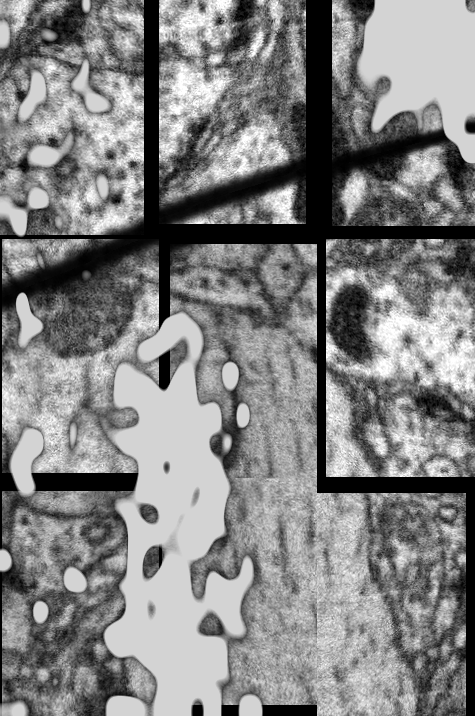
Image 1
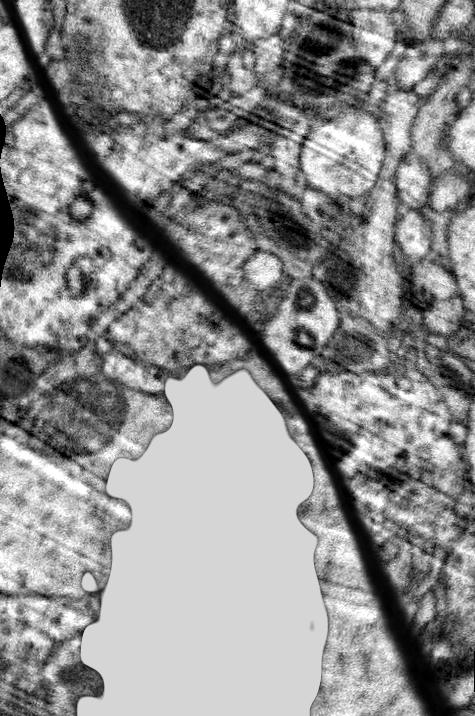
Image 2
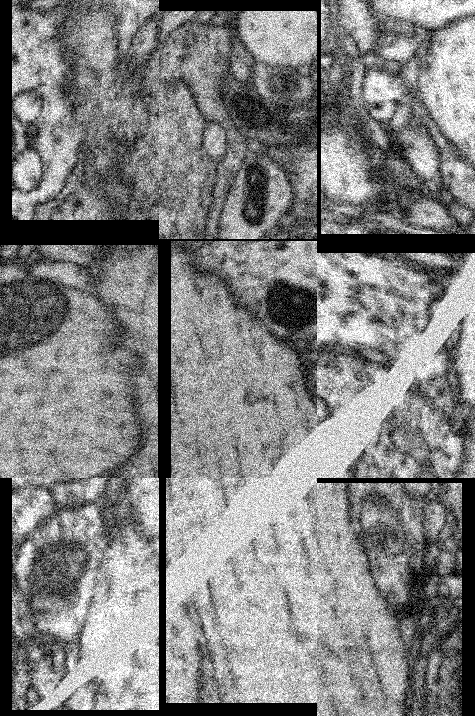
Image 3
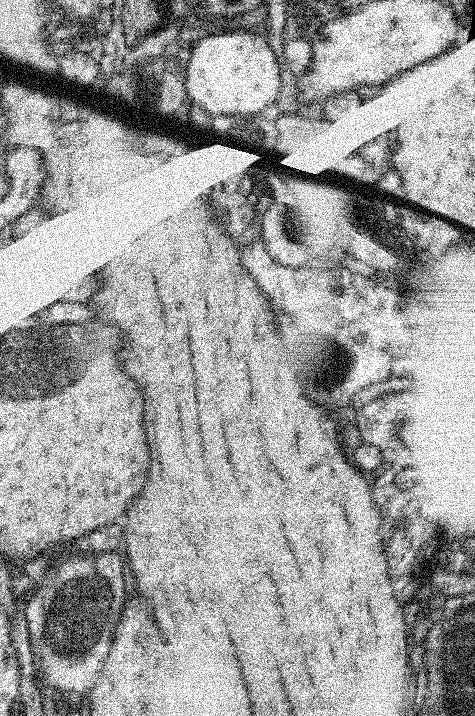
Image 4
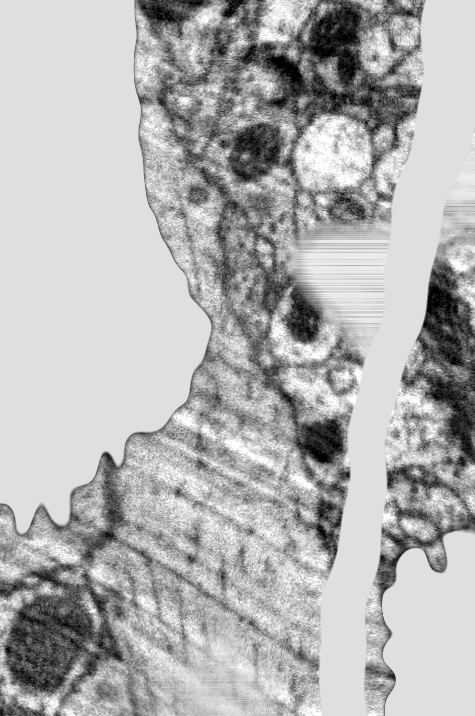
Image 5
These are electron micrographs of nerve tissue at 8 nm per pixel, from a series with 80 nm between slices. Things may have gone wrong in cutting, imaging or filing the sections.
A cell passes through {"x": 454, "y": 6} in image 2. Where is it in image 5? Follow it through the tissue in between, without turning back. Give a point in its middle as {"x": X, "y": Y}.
{"x": 406, "y": 31}

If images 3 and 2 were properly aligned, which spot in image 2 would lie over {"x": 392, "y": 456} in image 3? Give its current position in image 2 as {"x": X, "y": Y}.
{"x": 388, "y": 546}

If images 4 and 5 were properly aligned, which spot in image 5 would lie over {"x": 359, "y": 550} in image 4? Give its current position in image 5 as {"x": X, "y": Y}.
{"x": 302, "y": 625}

